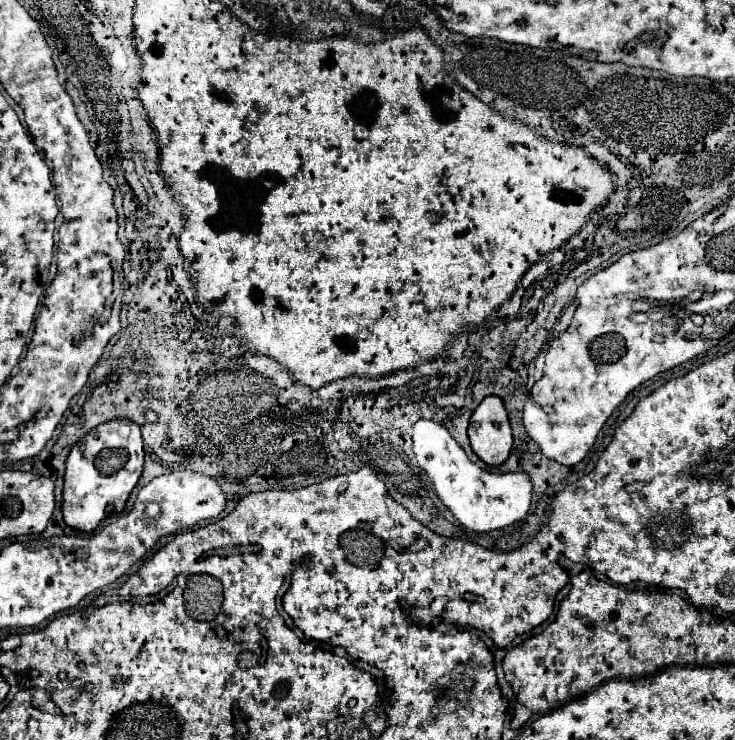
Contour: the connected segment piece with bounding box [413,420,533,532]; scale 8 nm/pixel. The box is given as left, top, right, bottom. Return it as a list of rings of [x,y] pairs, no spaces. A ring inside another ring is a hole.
[[[433,420],[413,426],[413,450],[419,466],[435,484],[435,492],[455,518],[469,530],[489,532],[521,520],[531,506],[531,478],[525,472],[489,472],[473,464],[453,436]]]

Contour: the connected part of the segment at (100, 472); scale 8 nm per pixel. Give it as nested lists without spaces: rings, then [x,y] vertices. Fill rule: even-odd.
[[[127,418],[109,420],[95,426],[71,448],[67,458],[61,506],[63,520],[67,522],[67,526],[91,532],[109,514],[121,512],[141,472],[143,472],[143,438],[139,426]]]

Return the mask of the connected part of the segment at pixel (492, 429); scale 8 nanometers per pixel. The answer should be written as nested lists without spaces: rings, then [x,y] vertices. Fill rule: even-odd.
[[[487,396],[471,414],[469,440],[473,452],[489,466],[499,466],[507,460],[513,444],[511,424],[497,396]]]

